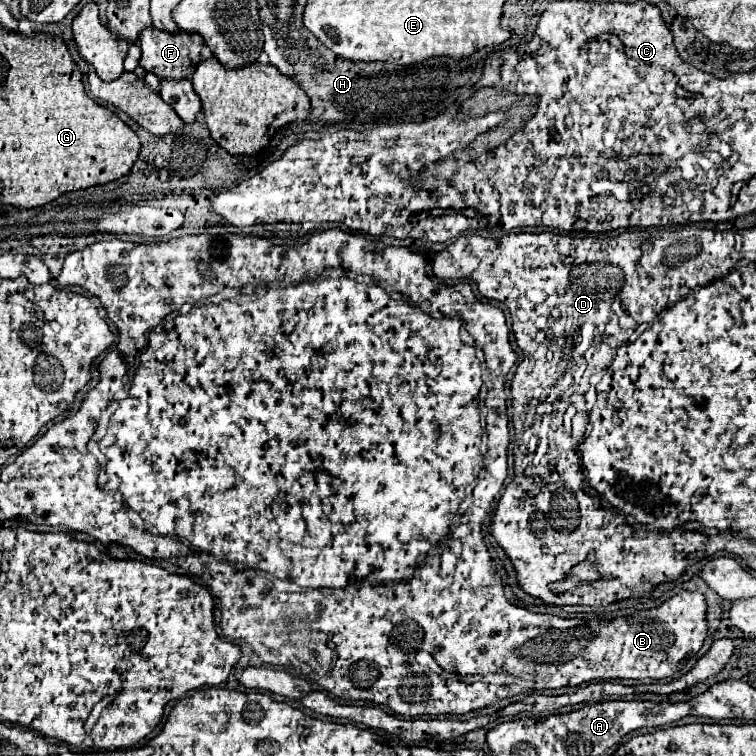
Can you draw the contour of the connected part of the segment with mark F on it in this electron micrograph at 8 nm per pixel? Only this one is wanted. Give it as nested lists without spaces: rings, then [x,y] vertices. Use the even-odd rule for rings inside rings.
[[[145,28],[139,36],[141,66],[159,78],[191,78],[199,52],[203,48],[201,36],[195,32],[161,32]]]

